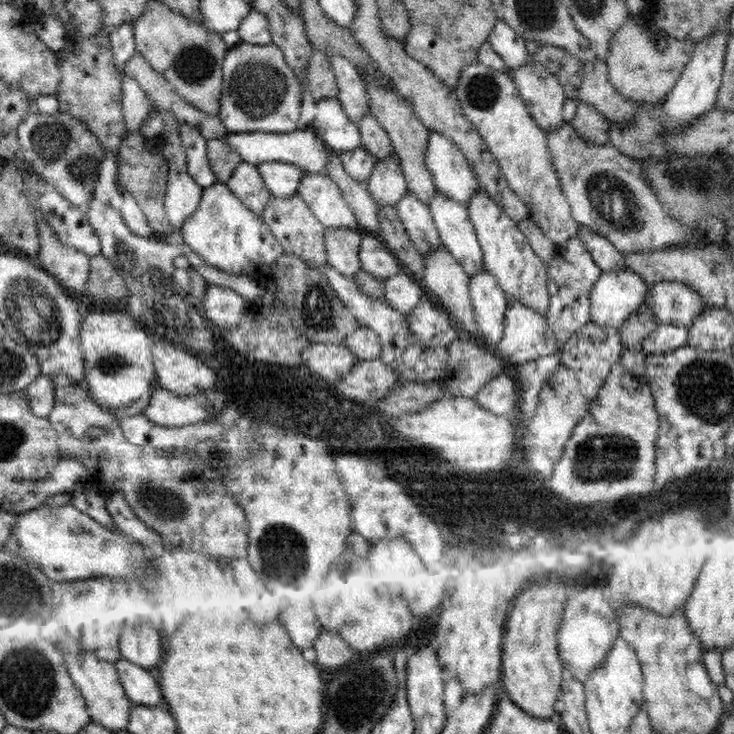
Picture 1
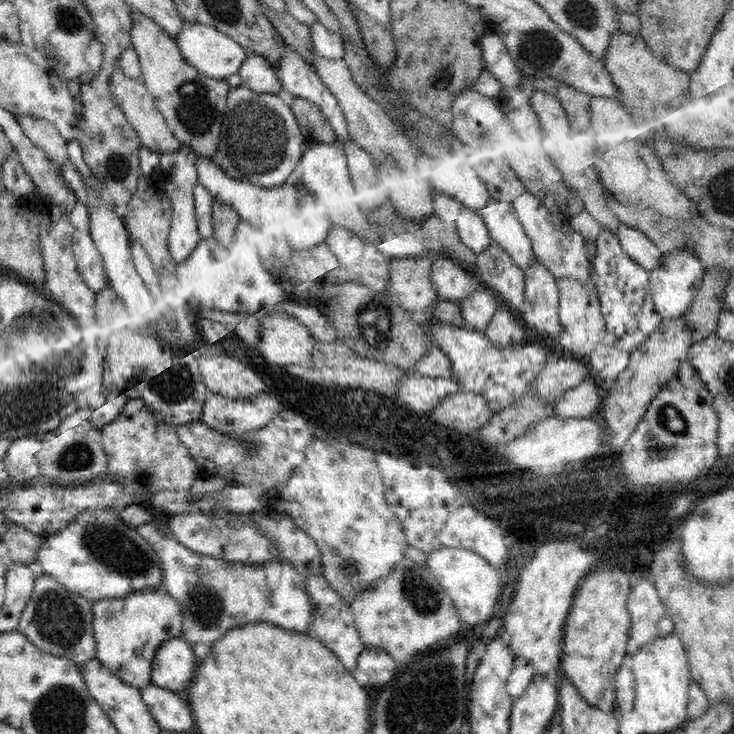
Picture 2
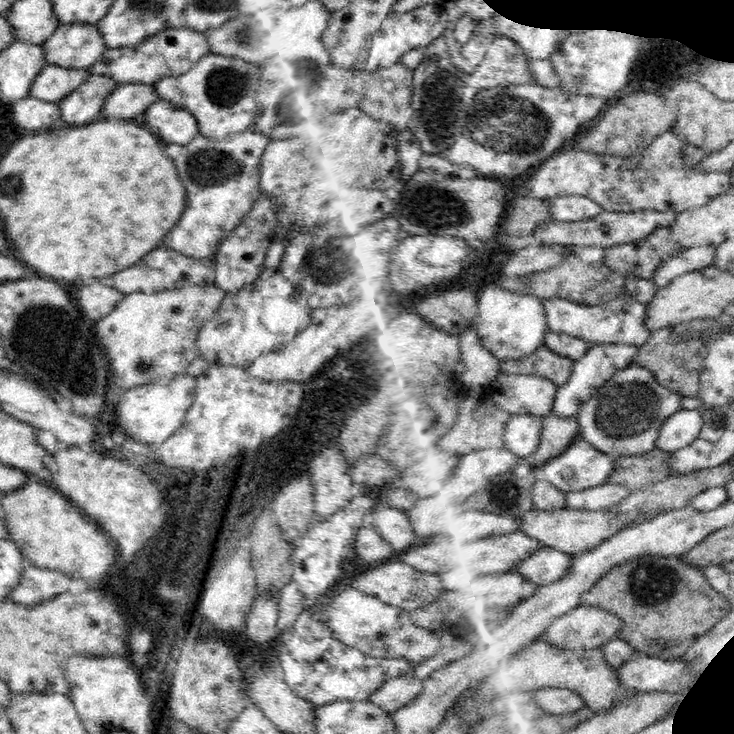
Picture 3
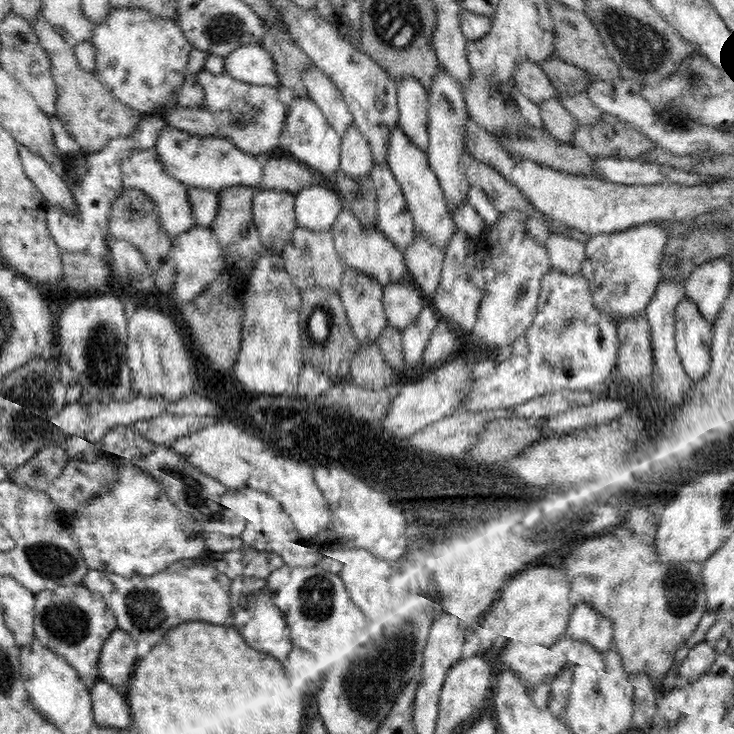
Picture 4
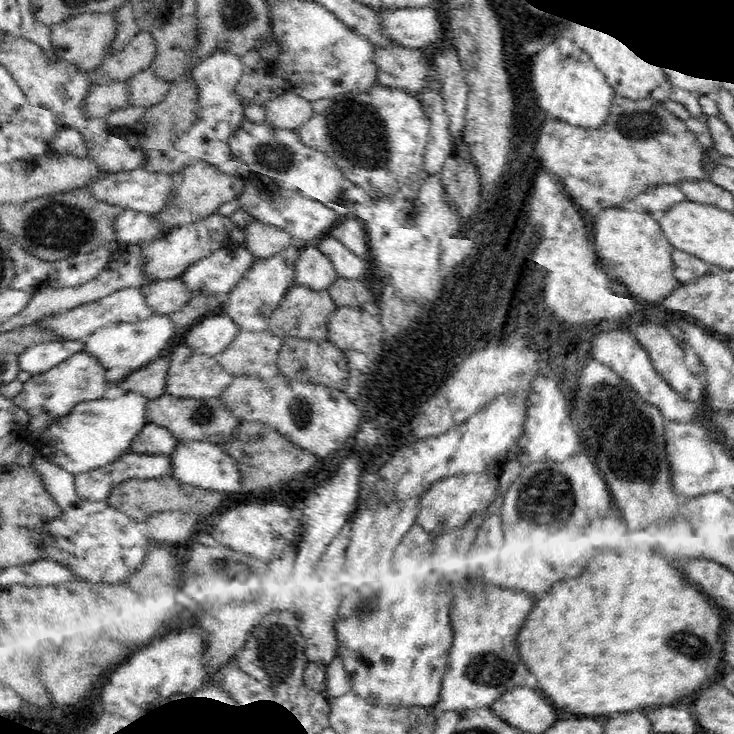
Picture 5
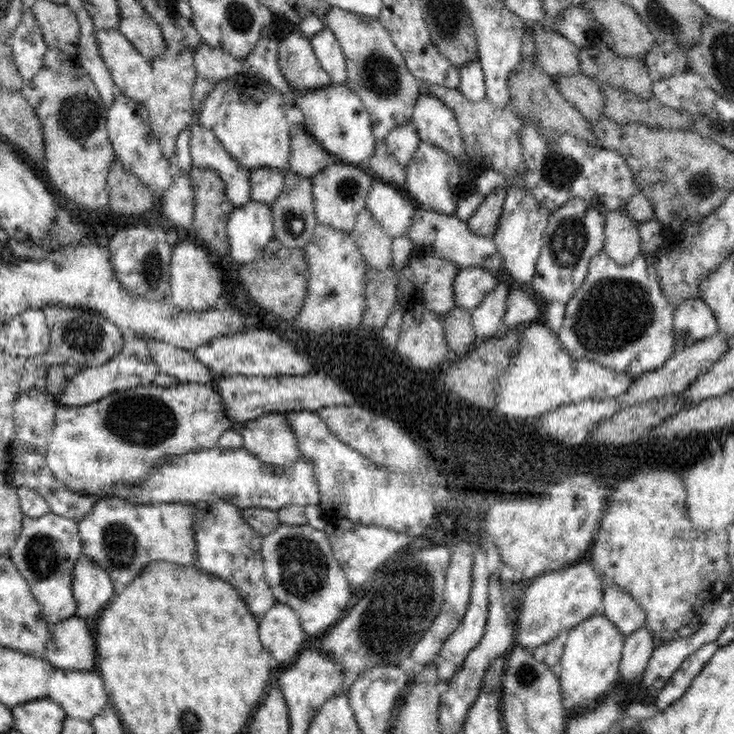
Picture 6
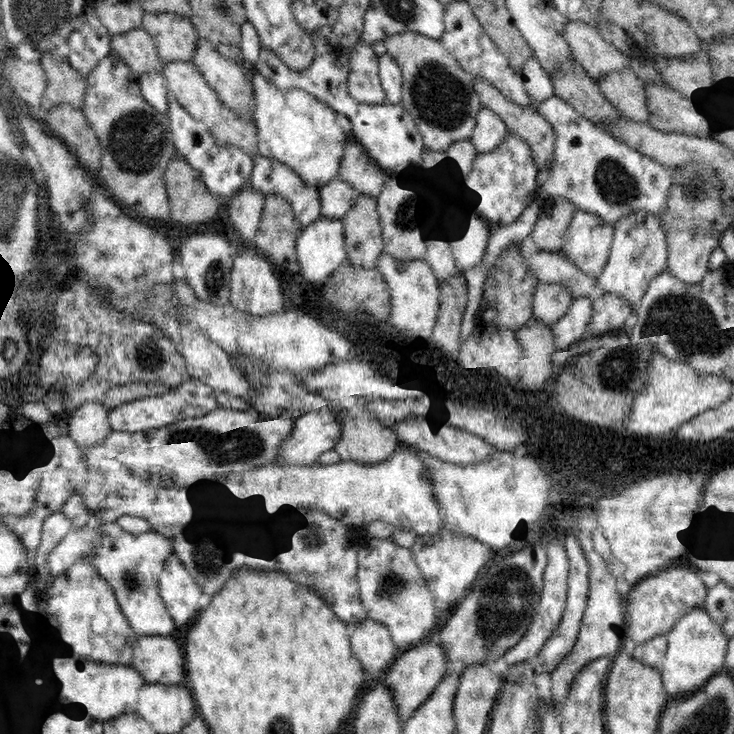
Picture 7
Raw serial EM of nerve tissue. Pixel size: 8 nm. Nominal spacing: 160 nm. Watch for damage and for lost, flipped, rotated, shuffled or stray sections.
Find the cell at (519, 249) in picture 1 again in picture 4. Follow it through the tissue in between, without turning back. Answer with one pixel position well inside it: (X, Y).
(447, 110)

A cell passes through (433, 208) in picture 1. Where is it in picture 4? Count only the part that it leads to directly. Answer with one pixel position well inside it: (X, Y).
(425, 199)

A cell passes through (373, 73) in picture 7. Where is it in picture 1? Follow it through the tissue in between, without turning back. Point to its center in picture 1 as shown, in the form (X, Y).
(260, 94)

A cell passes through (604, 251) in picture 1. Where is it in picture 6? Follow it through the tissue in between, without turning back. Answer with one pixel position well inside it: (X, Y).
(622, 243)

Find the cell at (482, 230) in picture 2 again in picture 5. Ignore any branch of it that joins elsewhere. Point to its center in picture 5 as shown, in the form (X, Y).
(218, 273)

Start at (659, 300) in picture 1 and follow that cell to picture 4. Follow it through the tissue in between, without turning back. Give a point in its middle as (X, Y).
(708, 287)

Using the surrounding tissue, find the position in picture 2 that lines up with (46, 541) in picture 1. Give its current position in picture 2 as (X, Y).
(92, 569)

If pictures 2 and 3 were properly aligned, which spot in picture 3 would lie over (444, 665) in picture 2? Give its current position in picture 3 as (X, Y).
(69, 361)

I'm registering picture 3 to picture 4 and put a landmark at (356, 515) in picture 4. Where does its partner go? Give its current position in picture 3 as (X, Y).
(235, 427)

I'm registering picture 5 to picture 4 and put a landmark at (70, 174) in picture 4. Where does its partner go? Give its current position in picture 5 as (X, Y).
(66, 545)

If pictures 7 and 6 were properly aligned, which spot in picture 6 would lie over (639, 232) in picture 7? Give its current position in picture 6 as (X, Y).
(580, 213)

